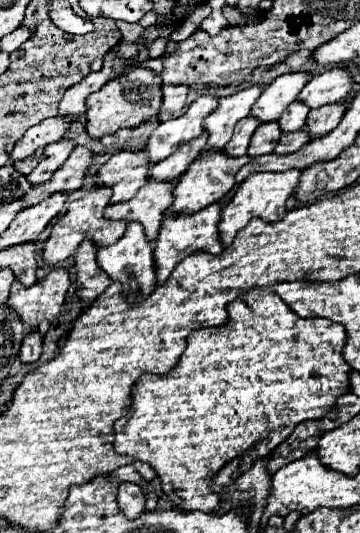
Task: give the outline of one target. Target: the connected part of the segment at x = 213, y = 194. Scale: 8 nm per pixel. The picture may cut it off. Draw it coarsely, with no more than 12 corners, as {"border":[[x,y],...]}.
{"border":[[204,153],[174,185],[166,217],[218,203],[250,159]]}

